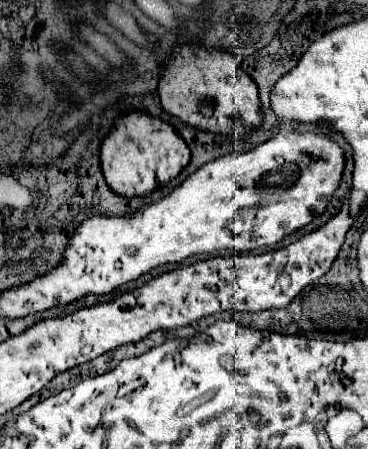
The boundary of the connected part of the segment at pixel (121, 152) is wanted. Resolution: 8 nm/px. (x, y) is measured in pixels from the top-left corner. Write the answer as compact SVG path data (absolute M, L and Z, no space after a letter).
M132 113L120 117L116 127L100 147L100 165L108 187L116 195L126 197L152 195L160 185L166 185L172 179L176 179L188 163L190 149L178 137L174 127L146 113Z

